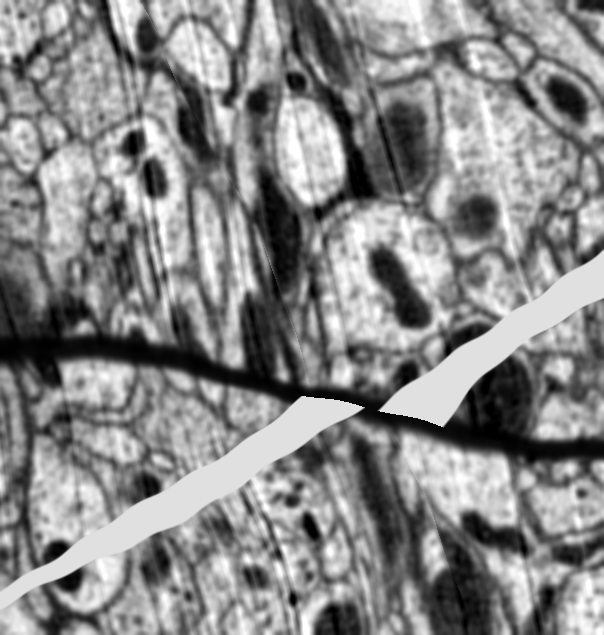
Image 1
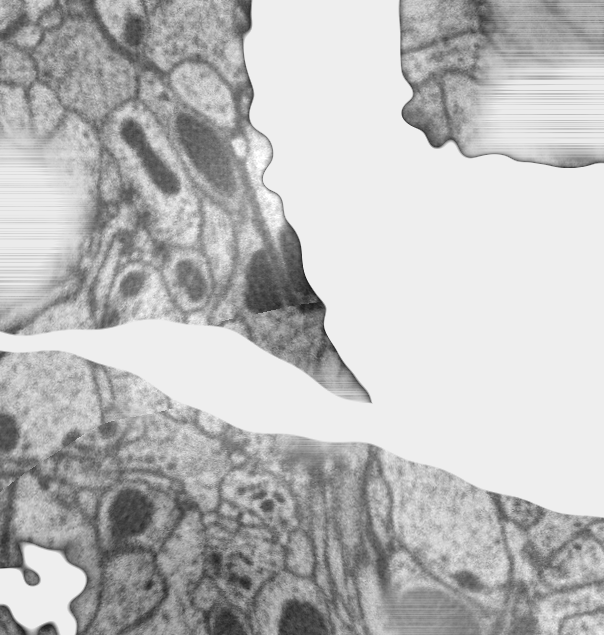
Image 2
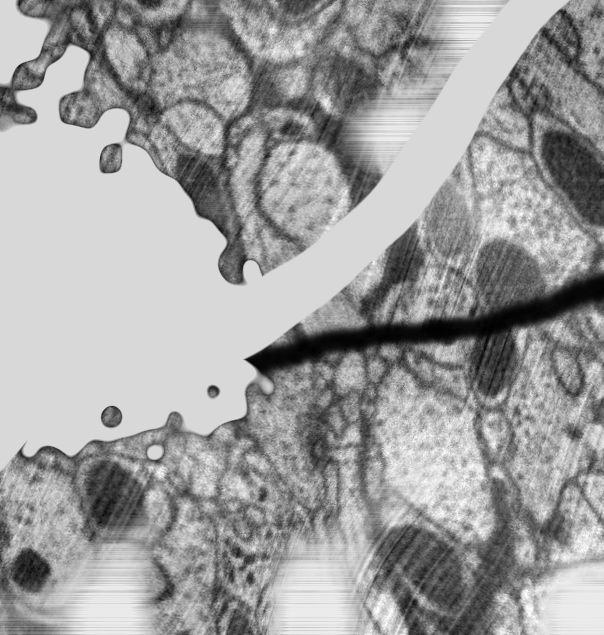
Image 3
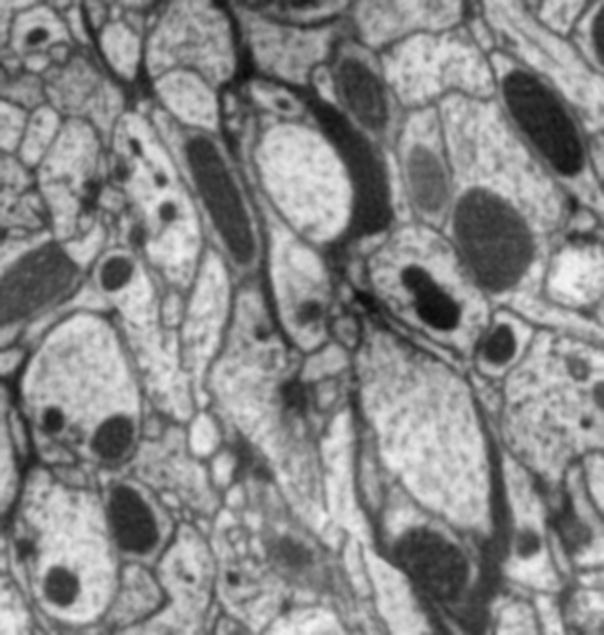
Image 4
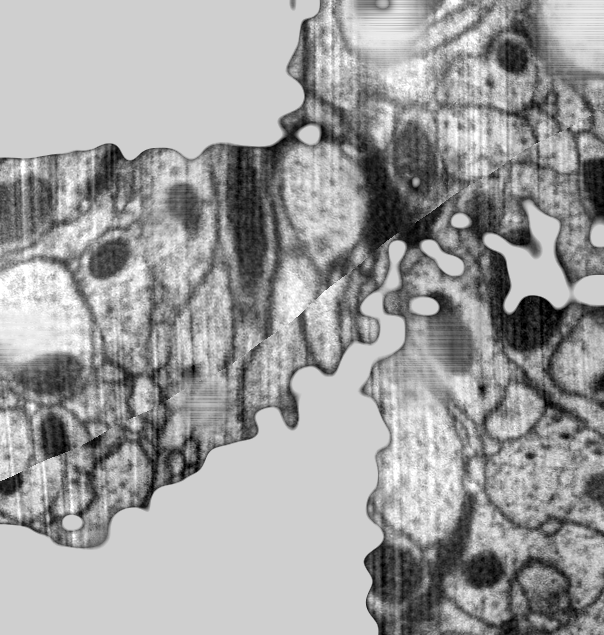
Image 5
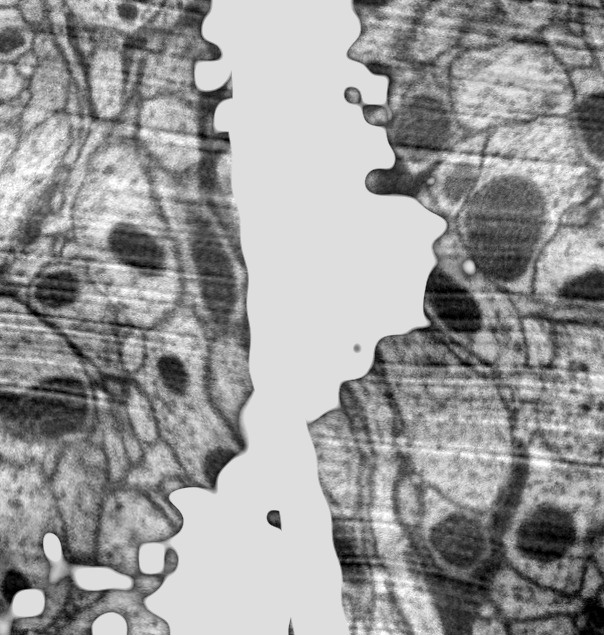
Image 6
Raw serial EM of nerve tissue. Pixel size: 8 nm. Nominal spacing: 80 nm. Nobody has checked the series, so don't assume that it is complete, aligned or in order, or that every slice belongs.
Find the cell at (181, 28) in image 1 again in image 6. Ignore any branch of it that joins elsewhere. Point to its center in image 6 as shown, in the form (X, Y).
(168, 129)

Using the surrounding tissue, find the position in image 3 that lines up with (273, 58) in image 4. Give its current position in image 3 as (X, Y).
(279, 91)

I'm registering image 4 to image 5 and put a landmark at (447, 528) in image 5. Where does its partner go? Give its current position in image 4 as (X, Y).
(473, 485)

